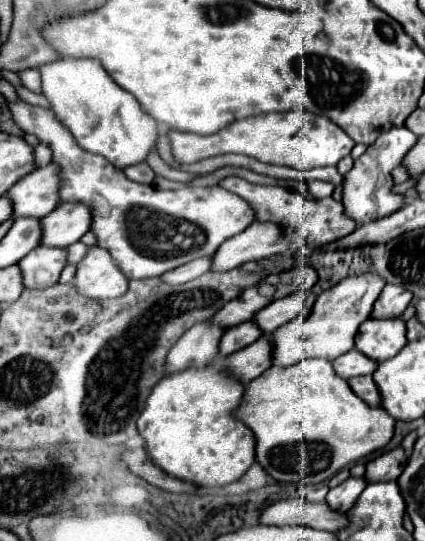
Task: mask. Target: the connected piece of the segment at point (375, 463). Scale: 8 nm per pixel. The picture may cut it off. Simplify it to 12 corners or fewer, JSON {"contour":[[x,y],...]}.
{"contour":[[396,447],[366,463],[368,483],[396,481],[406,453]]}

